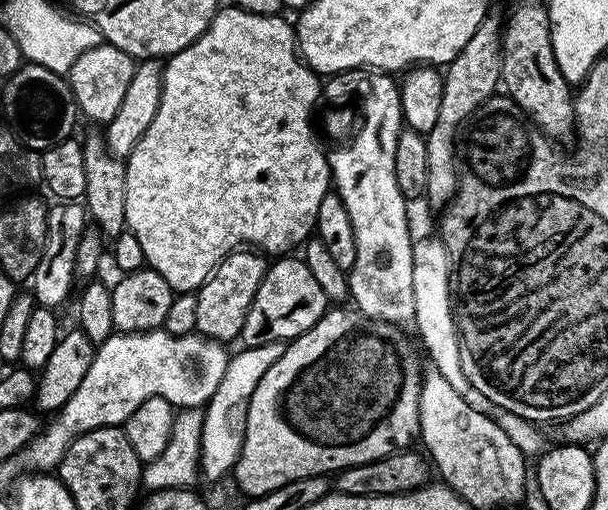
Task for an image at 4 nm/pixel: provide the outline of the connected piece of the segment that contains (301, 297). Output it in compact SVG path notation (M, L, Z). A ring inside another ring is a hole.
M278 258L269 265L260 282L260 290L256 290L256 298L252 298L252 306L248 310L248 318L242 327L240 337L241 343L248 348L264 346L268 342L289 342L295 340L297 336L302 336L328 310L328 301L324 290L320 290L316 278L312 275L312 270L308 270L305 259L290 260L294 258Z

